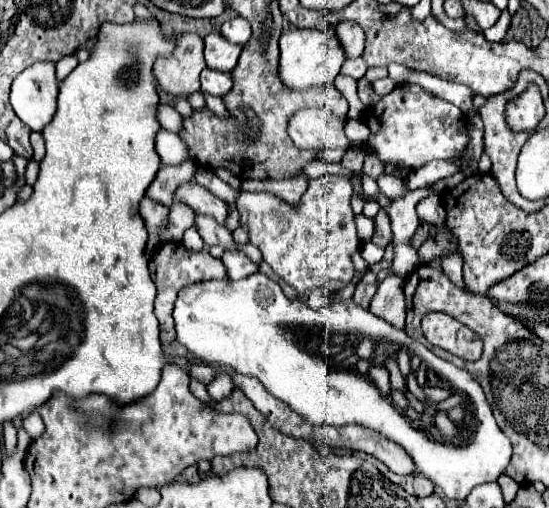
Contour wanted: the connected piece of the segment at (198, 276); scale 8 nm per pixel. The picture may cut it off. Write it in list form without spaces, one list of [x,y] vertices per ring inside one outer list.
[[[166,242],[154,256],[152,260],[154,264],[154,284],[158,288],[158,294],[156,294],[156,302],[154,302],[154,314],[158,316],[160,338],[162,342],[172,342],[176,339],[176,331],[174,326],[174,320],[172,318],[172,311],[174,308],[174,300],[178,296],[178,292],[188,286],[188,284],[196,284],[196,282],[204,282],[204,280],[228,280],[228,272],[222,264],[222,260],[218,258],[212,258],[208,254],[208,250],[202,250],[202,252],[190,252],[186,250],[182,244],[178,242]]]

